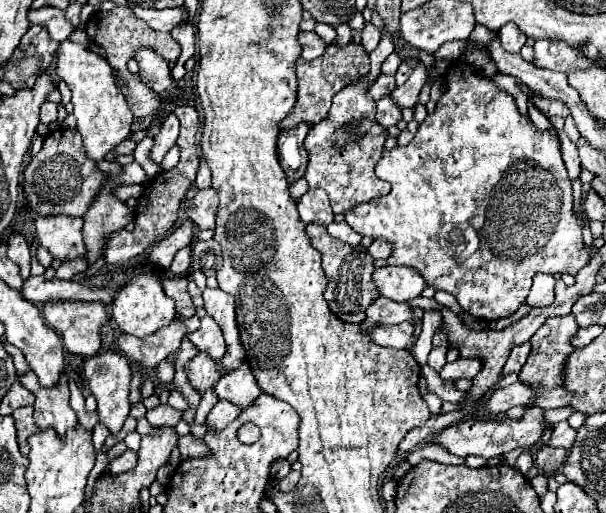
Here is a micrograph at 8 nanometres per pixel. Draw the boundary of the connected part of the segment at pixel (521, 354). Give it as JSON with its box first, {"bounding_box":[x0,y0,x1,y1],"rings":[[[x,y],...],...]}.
{"bounding_box":[502,342,530,376],"rings":[[[530,342],[514,346],[512,352],[510,352],[510,356],[508,356],[508,360],[506,360],[506,364],[504,364],[502,376],[512,374],[512,372],[520,372],[522,366],[524,366],[524,362],[526,362],[526,358],[528,358],[528,354],[530,354]]]}

